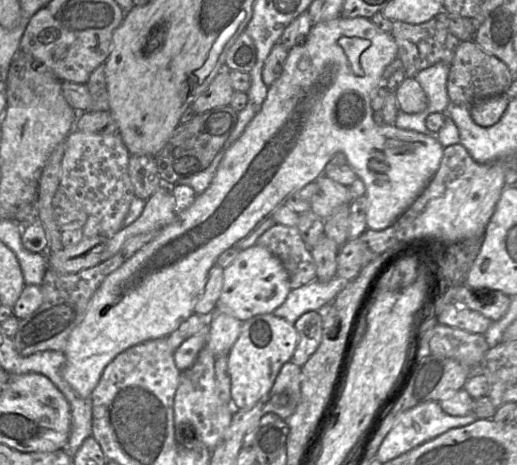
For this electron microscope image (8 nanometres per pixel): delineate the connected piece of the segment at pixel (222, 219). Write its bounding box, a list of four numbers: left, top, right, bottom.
[61,16,444,398]

